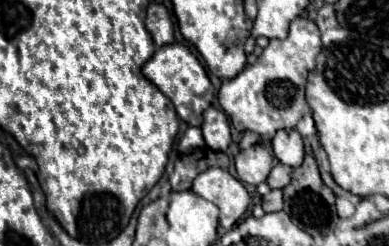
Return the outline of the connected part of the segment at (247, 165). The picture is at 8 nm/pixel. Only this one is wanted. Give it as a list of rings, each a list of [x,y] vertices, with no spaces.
[[[260,143],[236,155],[236,173],[242,183],[260,185],[266,181],[270,169],[272,169],[272,153]]]

